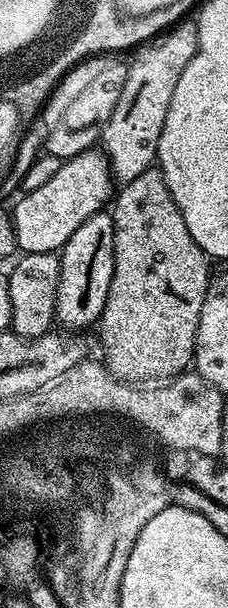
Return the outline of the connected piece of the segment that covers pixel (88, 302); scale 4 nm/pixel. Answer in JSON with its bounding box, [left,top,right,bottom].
[56,212,114,332]

